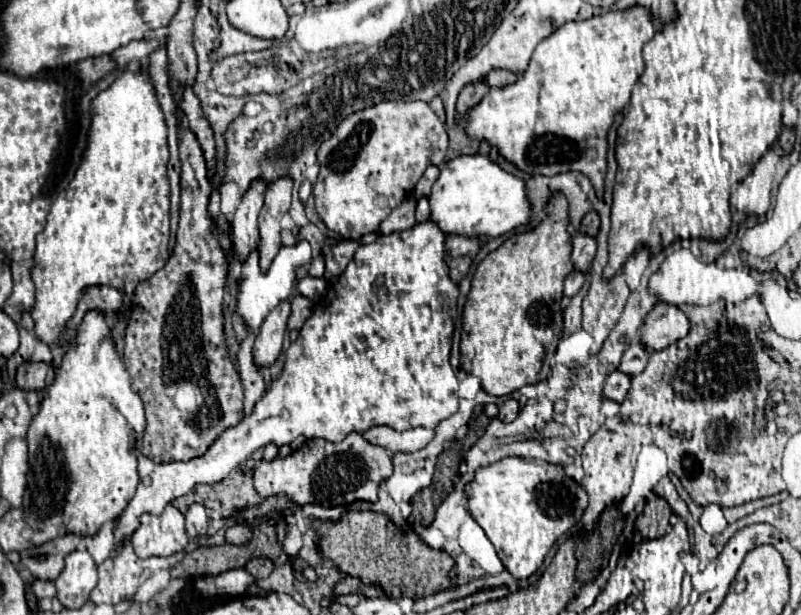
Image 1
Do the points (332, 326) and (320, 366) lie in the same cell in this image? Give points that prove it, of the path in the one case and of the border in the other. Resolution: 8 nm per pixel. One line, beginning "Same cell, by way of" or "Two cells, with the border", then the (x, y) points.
Same cell, by way of (329, 346)

